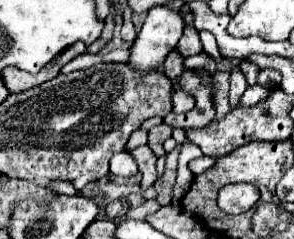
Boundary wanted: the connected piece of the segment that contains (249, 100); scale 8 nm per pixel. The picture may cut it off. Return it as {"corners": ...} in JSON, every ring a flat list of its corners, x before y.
{"corners":[[255,84,253,86,249,86,247,90,243,93,243,96,241,97,241,104,243,104,243,107,249,107,257,104,259,101,262,100,262,98,266,98,271,92,270,88,265,88,263,86,260,86,258,84]]}

